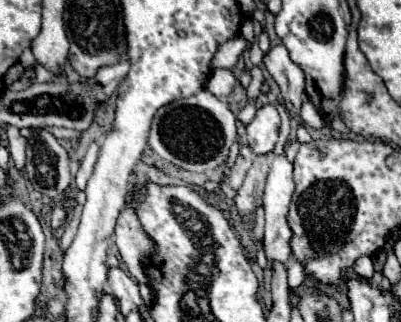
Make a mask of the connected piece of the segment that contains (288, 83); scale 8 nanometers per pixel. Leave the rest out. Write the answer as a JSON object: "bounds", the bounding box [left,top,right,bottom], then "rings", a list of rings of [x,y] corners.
{"bounds":[264,45,304,115],"rings":[[[284,45],[270,49],[270,53],[264,57],[264,67],[280,85],[288,111],[292,115],[300,113],[300,103],[304,97],[304,71],[290,59],[288,49]]]}

